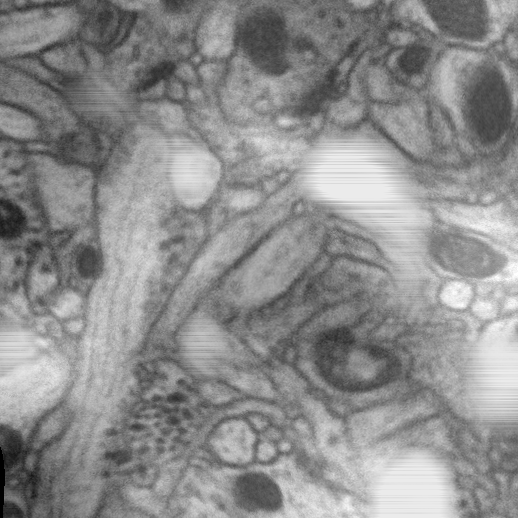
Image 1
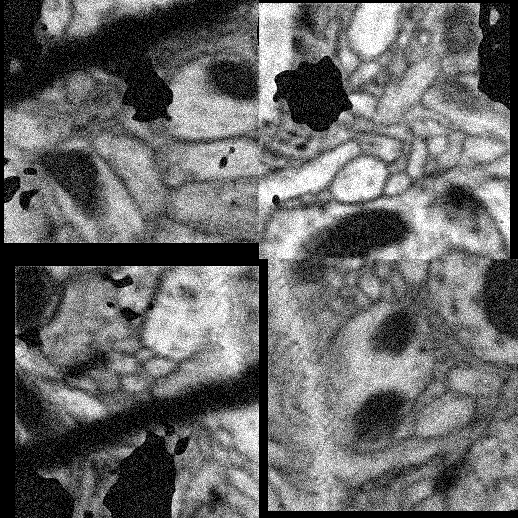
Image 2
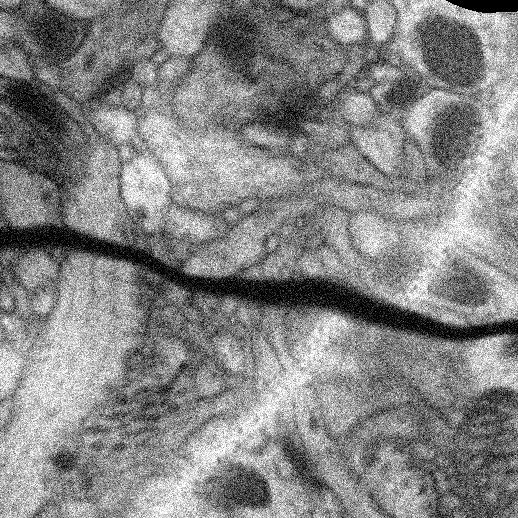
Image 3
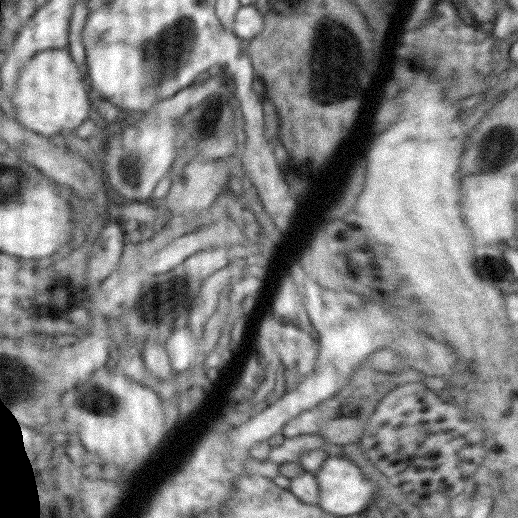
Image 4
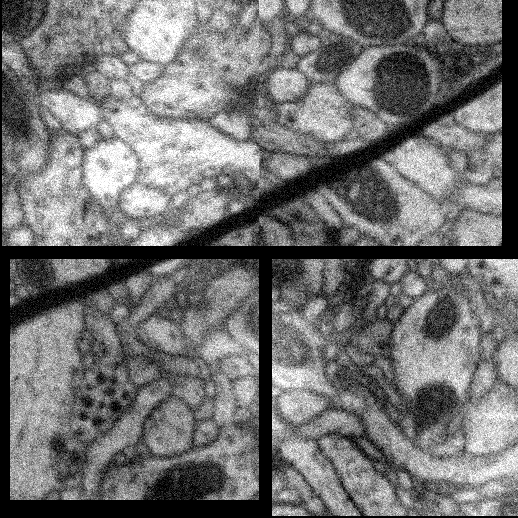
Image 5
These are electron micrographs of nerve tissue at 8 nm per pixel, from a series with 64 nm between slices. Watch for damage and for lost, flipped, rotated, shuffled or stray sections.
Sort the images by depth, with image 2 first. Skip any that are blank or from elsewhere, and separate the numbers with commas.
2, 5, 3, 1, 4

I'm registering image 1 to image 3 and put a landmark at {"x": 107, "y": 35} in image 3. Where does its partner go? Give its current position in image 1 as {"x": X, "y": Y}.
{"x": 150, "y": 29}

